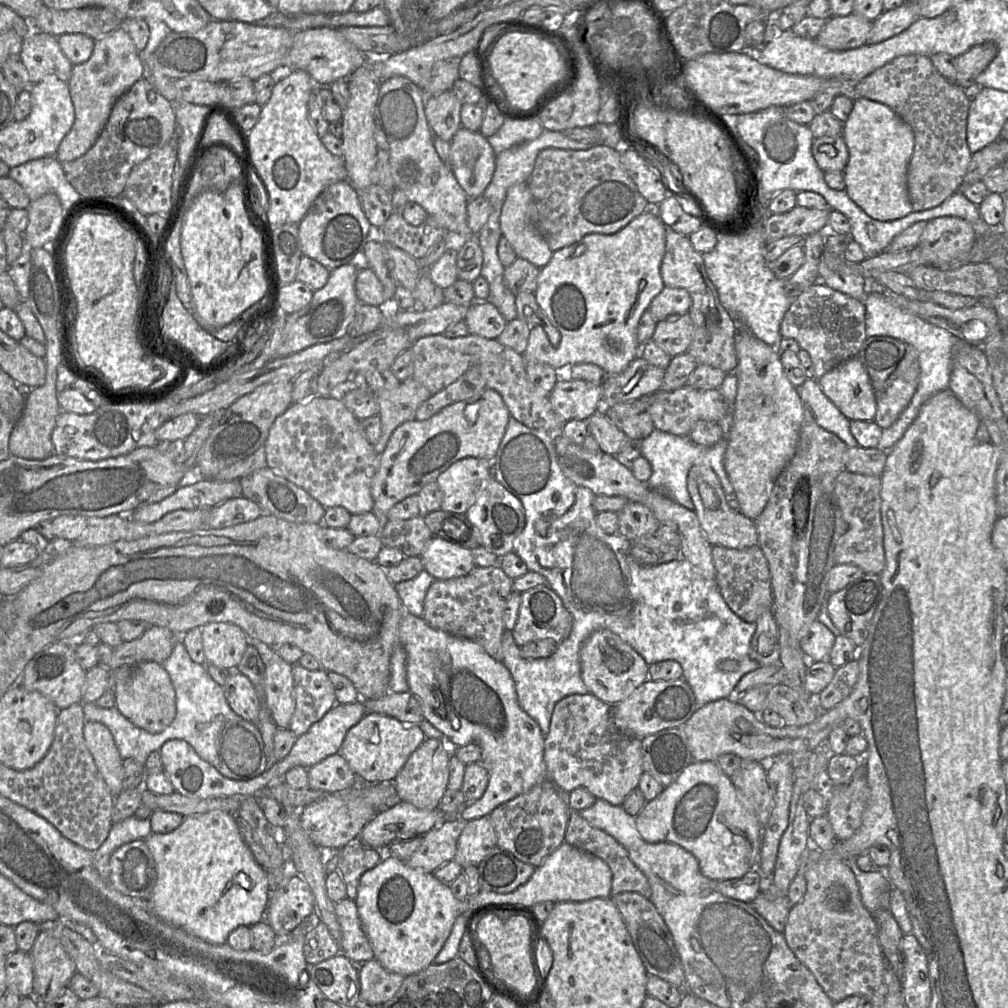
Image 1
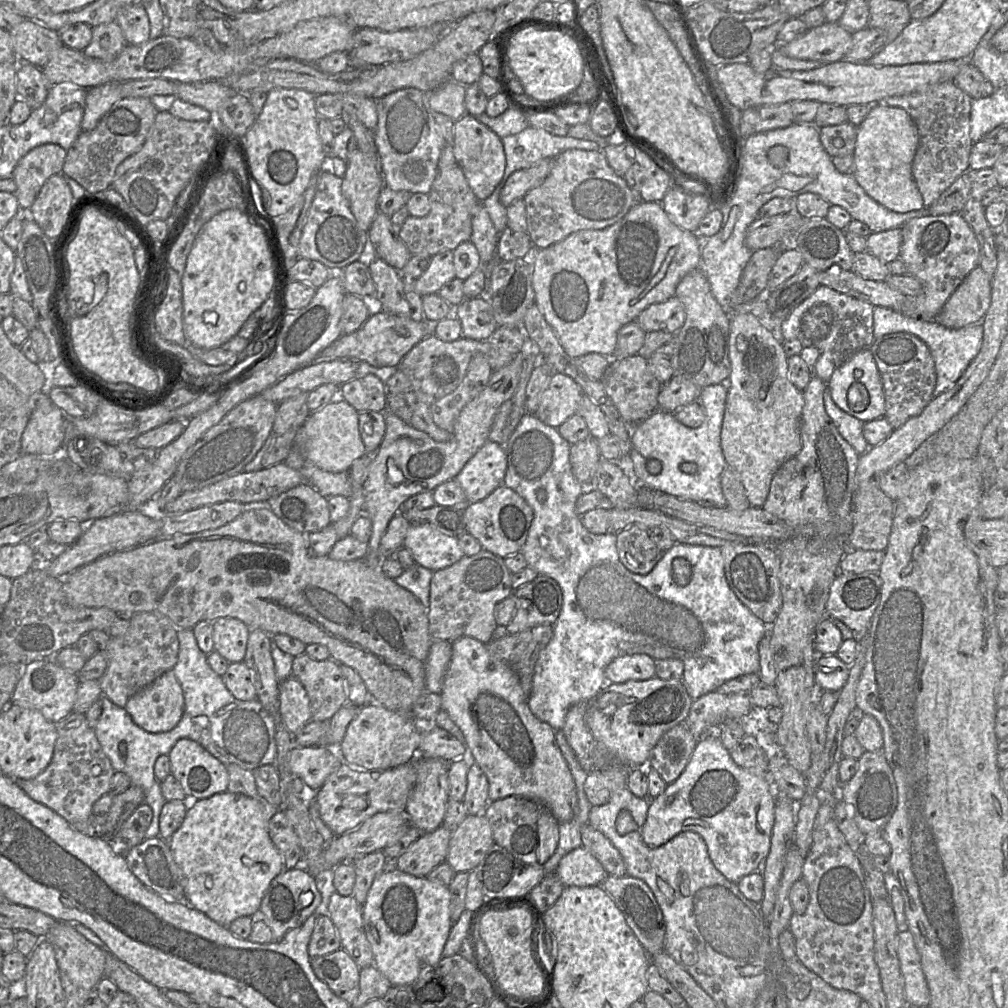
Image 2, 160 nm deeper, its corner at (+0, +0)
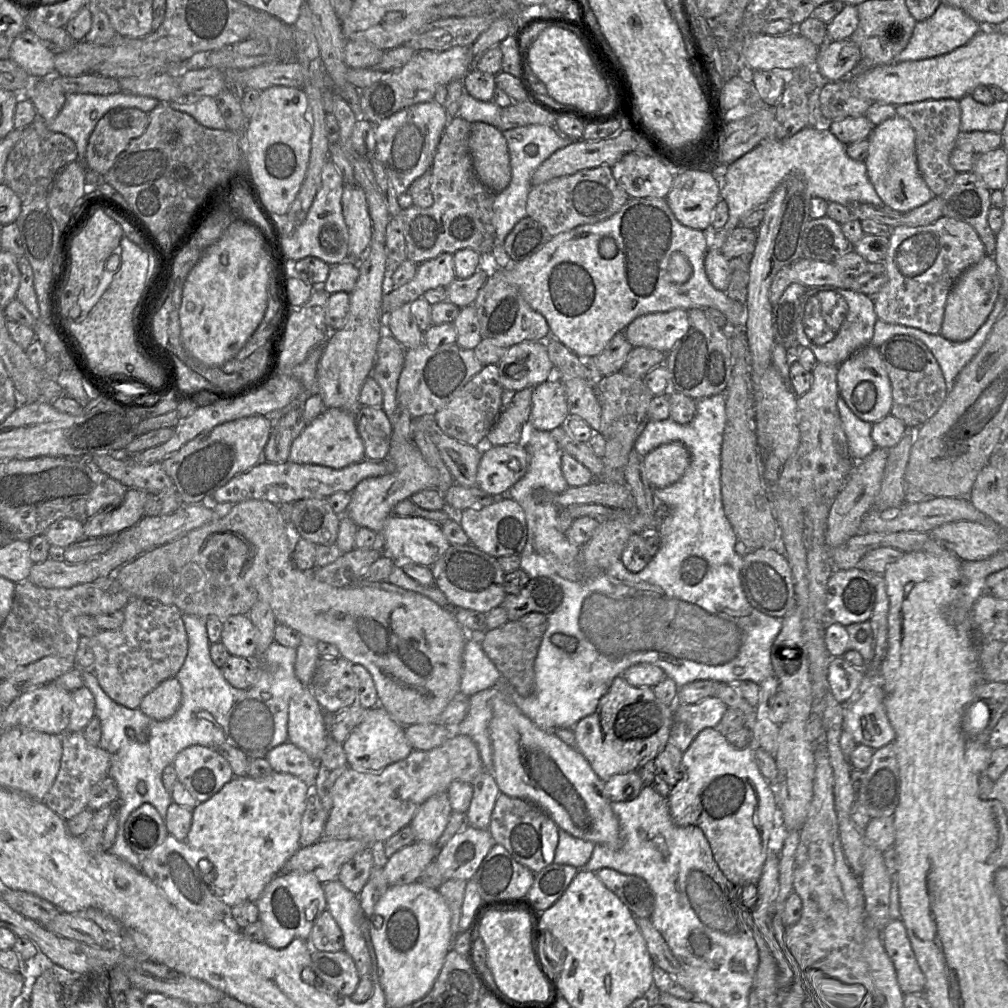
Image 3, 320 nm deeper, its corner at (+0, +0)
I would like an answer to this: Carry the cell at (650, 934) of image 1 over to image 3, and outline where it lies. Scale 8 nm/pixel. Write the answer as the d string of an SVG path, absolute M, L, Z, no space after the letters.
M610 868L600 869L596 875L609 890L620 898L635 918L650 919L655 907L655 898L643 878L622 874Z

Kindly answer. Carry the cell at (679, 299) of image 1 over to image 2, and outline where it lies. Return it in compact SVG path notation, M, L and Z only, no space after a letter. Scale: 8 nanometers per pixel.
M677 296L665 302L648 306L636 319L638 325L646 332L664 331L676 334L686 319L686 310Z

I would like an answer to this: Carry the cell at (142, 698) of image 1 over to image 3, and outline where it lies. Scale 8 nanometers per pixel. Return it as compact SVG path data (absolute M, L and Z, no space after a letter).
M171 677L142 699L139 710L155 721L165 721L177 712L181 700L181 685L175 677Z

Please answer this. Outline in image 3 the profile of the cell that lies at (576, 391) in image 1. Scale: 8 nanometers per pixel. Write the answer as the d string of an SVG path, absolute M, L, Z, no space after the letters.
M558 373L533 387L531 428L552 431L564 425L569 416L565 388Z

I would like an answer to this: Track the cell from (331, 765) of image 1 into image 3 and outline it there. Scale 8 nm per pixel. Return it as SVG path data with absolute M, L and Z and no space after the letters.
M289 741L270 750L266 760L274 772L291 774L306 784L314 783L318 773L318 762Z

